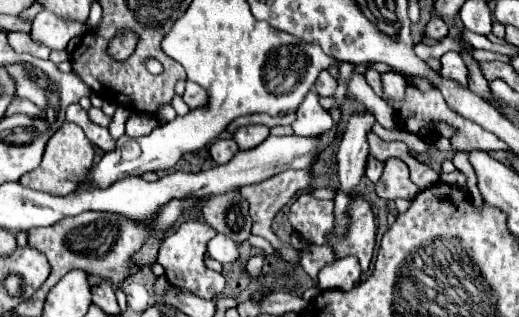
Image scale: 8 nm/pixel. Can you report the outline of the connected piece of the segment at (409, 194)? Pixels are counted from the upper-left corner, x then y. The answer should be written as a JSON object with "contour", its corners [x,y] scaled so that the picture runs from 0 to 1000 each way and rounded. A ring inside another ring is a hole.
{"contour":[[[751,498],[740,517],[736,562],[724,574],[724,612],[740,631],[798,631],[805,606],[809,593],[786,555],[786,524],[771,498]]]}

